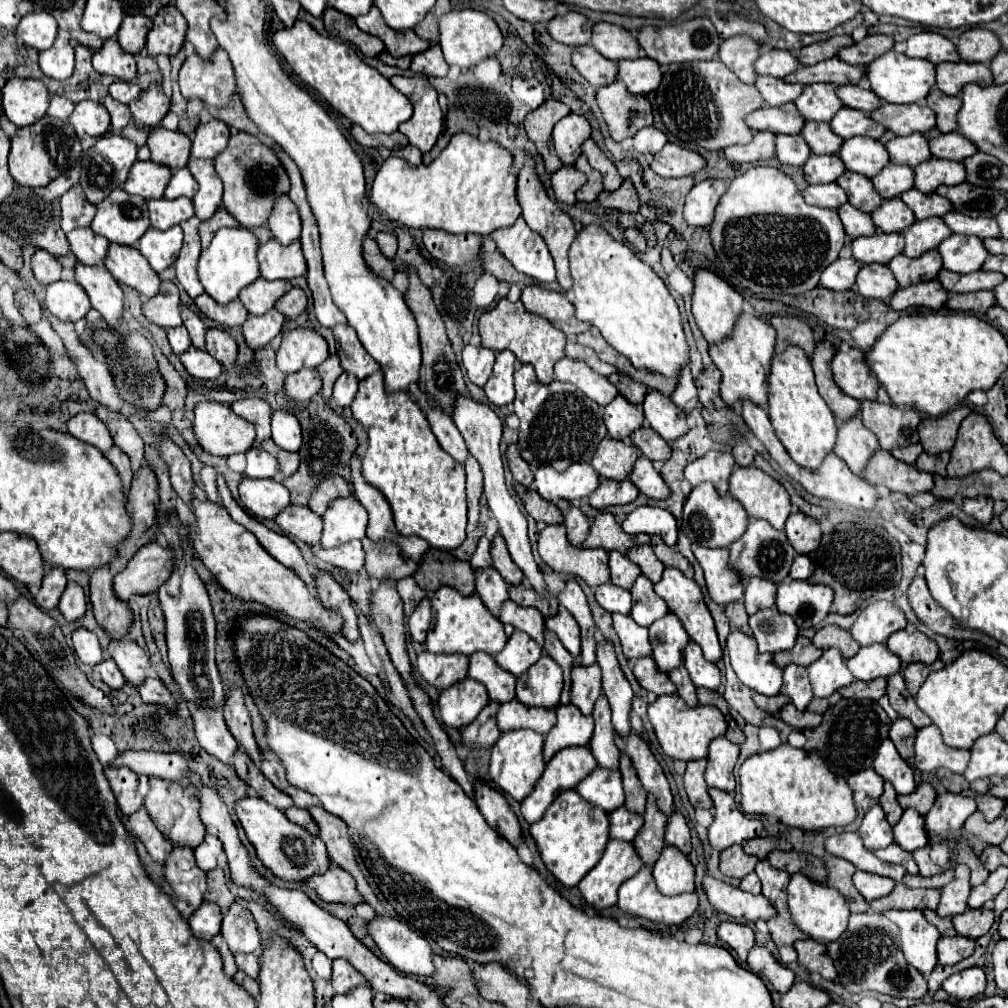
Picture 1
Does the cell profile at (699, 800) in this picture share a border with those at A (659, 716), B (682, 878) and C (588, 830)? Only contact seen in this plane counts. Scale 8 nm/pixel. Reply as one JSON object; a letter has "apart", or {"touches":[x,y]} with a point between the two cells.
{"A":{"touches":[696,759]},"B":"apart","C":"apart"}

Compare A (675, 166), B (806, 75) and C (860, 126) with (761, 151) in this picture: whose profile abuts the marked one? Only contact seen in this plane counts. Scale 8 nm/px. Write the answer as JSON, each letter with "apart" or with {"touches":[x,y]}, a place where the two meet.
{"A":"apart","B":"apart","C":"apart"}

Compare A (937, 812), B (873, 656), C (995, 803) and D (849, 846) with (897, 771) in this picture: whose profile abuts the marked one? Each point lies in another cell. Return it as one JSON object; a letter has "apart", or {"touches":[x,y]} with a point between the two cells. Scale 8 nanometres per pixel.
{"A":"apart","B":"apart","C":"apart","D":"apart"}

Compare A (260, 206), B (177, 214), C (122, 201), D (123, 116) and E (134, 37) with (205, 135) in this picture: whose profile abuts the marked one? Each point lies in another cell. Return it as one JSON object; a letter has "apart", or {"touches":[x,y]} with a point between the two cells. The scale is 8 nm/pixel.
{"A":{"touches":[225,146]},"B":"apart","C":"apart","D":"apart","E":"apart"}

